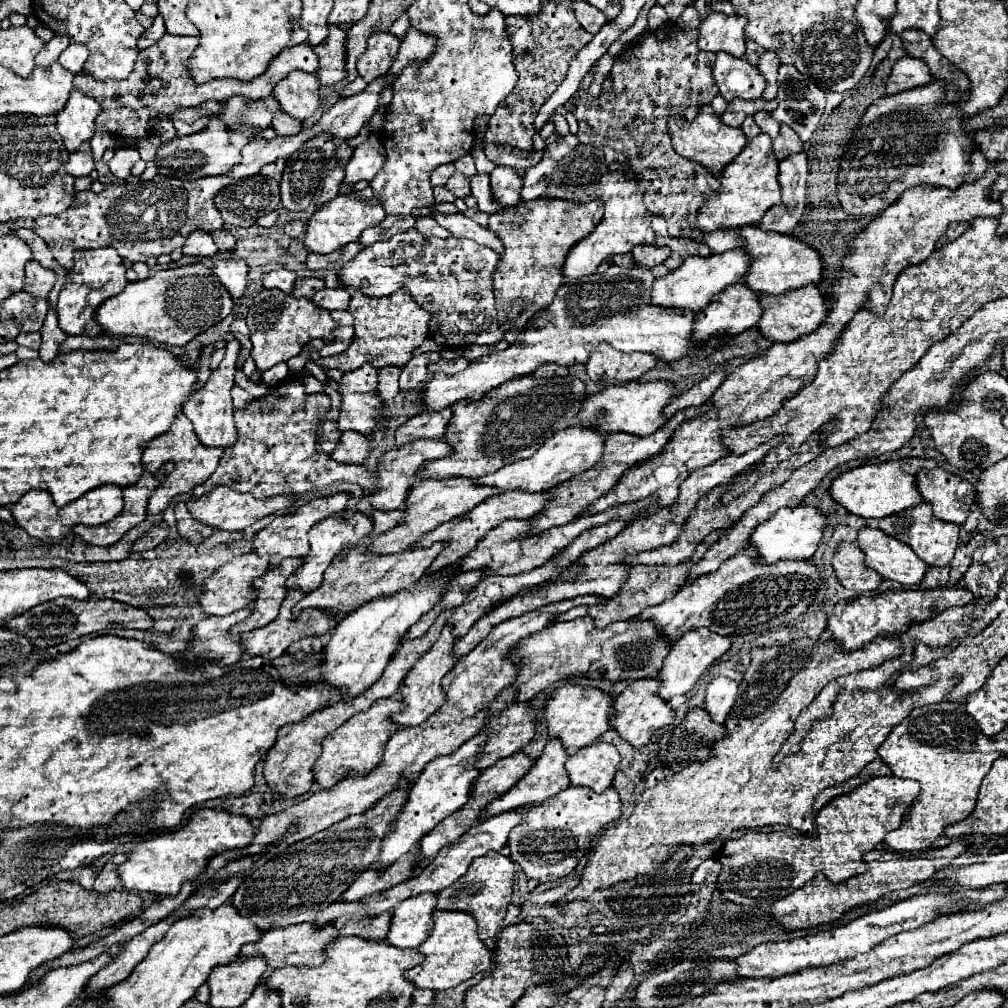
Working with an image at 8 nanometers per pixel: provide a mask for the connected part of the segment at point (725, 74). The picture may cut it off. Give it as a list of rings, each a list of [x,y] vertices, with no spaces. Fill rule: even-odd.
[[[717,52],[713,78],[719,86],[719,94],[727,102],[733,98],[761,98],[767,84],[757,66],[751,66],[745,58],[735,58],[725,52]]]

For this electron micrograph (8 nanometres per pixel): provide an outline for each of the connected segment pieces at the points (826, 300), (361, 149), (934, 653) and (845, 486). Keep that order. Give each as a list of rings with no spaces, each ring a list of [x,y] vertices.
[[[815,284],[803,286],[799,290],[785,292],[785,294],[779,294],[779,296],[761,294],[759,300],[761,300],[761,306],[763,306],[763,316],[757,322],[757,328],[771,342],[783,342],[783,344],[789,344],[793,340],[799,340],[805,334],[815,332],[821,326],[821,322],[827,318],[827,314],[831,312],[831,304],[833,304],[833,298],[823,294]]]
[[[369,138],[355,148],[345,166],[345,180],[351,184],[359,180],[373,180],[373,176],[377,176],[377,172],[383,168],[385,160],[383,144],[377,138]]]
[[[915,644],[915,660],[913,660],[913,664],[909,668],[913,668],[913,666],[925,666],[927,662],[931,662],[933,658],[943,656],[943,654],[945,654],[943,650],[933,650],[933,648],[925,646],[925,644]]]
[[[899,458],[899,460],[883,462],[883,464],[859,466],[859,468],[843,472],[839,478],[833,480],[831,496],[835,502],[839,502],[843,508],[847,508],[855,516],[861,516],[861,518],[891,516],[923,502],[923,496],[917,490],[915,476],[921,468],[935,468],[935,466],[937,462],[925,460],[925,458]]]

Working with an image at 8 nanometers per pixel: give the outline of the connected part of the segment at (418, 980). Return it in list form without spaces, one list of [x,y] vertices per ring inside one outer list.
[[[437,910],[433,912],[433,922],[435,922],[435,928],[431,936],[419,946],[419,952],[425,954],[425,960],[407,972],[407,978],[413,980],[417,988],[447,990],[469,980],[477,972],[491,970],[493,952],[479,940],[477,922],[469,912]]]

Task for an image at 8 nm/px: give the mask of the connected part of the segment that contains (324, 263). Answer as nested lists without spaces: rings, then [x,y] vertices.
[[[331,252],[329,256],[317,256],[317,254],[309,254],[307,256],[307,268],[309,270],[325,270],[325,268],[333,268],[335,262],[341,258],[343,252]]]

